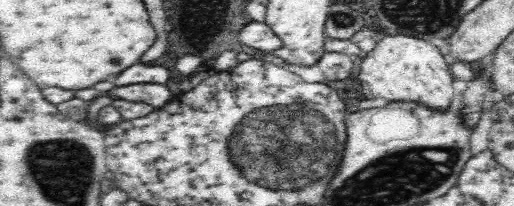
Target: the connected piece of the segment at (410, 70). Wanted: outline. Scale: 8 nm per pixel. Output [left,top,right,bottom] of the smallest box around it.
[358,33,454,109]

